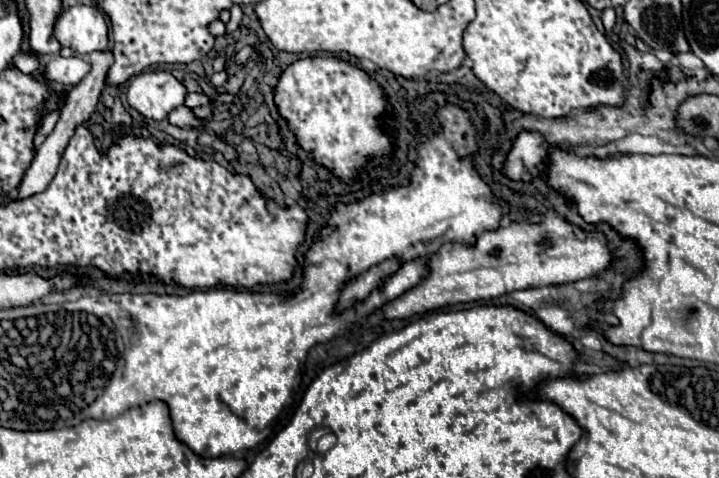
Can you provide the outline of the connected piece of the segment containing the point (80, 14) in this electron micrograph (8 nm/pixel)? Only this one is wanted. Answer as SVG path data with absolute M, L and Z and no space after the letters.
M70 5L54 23L54 37L62 47L70 47L78 55L108 49L108 25L104 13L94 5Z

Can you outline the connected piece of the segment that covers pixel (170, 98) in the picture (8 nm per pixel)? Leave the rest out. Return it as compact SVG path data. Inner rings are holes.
M168 71L140 73L130 81L130 87L128 87L128 103L138 113L142 113L146 119L154 119L154 121L166 119L172 109L176 109L184 103L184 97L186 97L186 87Z

